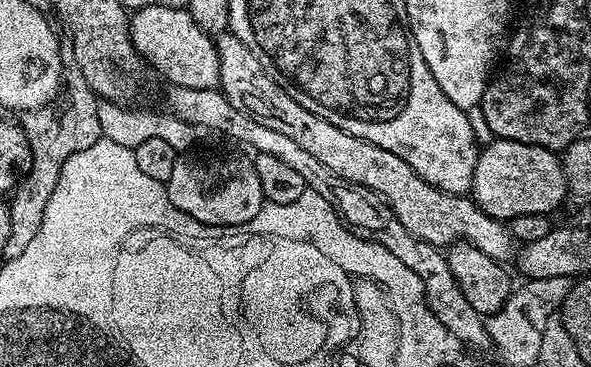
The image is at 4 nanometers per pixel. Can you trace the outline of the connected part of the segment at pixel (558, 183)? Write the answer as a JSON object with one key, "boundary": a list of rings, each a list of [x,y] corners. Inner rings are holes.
{"boundary":[[[494,138],[489,142],[493,143],[480,148],[473,174],[471,198],[478,207],[491,217],[508,221],[531,213],[552,216],[553,210],[561,202],[566,202],[565,164],[558,152],[514,139]]]}

